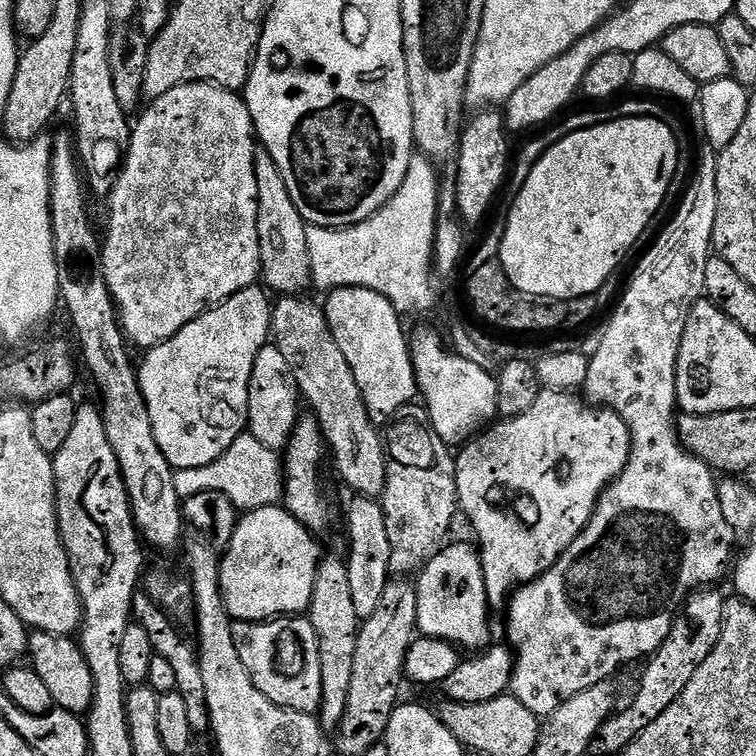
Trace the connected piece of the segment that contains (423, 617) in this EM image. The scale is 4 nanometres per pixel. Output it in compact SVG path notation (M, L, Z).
M451 544L441 547L437 551L434 559L429 564L424 565L418 579L415 581L416 597L418 598L416 627L425 637L434 640L446 640L449 644L459 646L461 649L476 648L472 650L484 650L489 647L490 641L488 639L491 638L492 632L488 629L490 609L480 554L473 545L471 548L468 544Z

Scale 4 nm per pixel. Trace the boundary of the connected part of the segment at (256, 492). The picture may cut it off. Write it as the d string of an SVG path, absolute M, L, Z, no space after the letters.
M245 434L237 438L234 446L222 454L210 466L197 468L177 468L174 471L174 490L178 490L181 498L187 498L203 492L221 492L234 502L241 513L253 512L266 506L277 506L284 499L284 470L282 460L275 452L271 452L258 438Z

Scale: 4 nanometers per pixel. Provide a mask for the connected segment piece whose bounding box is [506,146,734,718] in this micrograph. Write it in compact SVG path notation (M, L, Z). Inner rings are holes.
M708 146L702 147L700 152L700 169L696 172L696 181L692 184L692 189L684 196L684 201L680 204L680 209L676 212L676 217L669 222L664 228L664 233L657 238L652 244L652 249L645 254L640 260L640 265L636 268L636 273L632 276L632 281L628 284L628 289L623 289L622 295L619 297L618 303L615 305L614 311L607 317L608 325L604 328L604 337L600 340L600 345L596 348L596 353L591 353L590 359L588 361L588 377L584 383L583 391L588 392L587 399L591 401L593 405L599 406L601 408L610 408L613 412L617 412L622 419L626 422L628 427L628 433L632 439L632 453L628 459L628 464L624 467L624 472L621 474L619 480L613 480L607 488L604 489L603 495L600 496L600 501L596 503L596 512L592 516L592 521L588 523L587 527L584 528L582 534L576 539L576 541L571 544L566 551L558 558L558 562L555 566L551 568L548 572L544 573L543 576L539 576L536 580L532 581L530 584L526 584L517 587L510 603L507 605L506 613L508 612L508 640L507 643L510 645L514 653L514 663L512 666L512 687L510 689L511 695L518 698L518 702L522 702L522 706L526 706L526 710L530 710L535 716L541 718L547 718L550 713L554 710L558 710L558 706L562 706L562 702L566 702L570 698L574 698L574 694L582 694L582 690L590 690L590 686L595 684L603 684L605 682L611 681L611 676L615 674L619 668L624 668L627 664L632 664L635 660L643 661L645 658L650 658L654 655L657 650L666 642L666 638L670 634L672 627L676 622L676 617L680 615L682 611L682 606L687 603L689 597L693 592L697 590L707 589L709 586L716 586L716 583L723 578L724 575L729 575L730 565L733 563L732 560L732 540L734 541L734 533L732 527L726 522L726 514L722 514L722 502L720 501L720 489L718 487L717 477L714 475L712 469L706 467L702 461L700 461L696 456L692 456L684 449L684 445L680 443L680 435L676 433L676 417L678 415L678 405L676 403L676 367L678 366L678 354L680 353L680 347L682 346L682 334L686 330L686 322L688 321L688 315L690 310L695 306L696 301L704 296L704 283L706 282L706 262L709 256L713 255L714 249L712 246L712 235L714 234L714 218L718 218L718 178L716 177L716 157L717 153Z

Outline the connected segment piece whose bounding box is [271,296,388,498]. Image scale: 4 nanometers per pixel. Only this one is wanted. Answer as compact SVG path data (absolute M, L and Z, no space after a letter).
M286 296L277 299L272 305L272 334L271 339L274 341L278 350L282 350L282 355L286 357L287 364L290 365L290 370L296 379L296 385L300 387L300 394L305 405L310 407L311 415L316 417L316 421L320 424L320 430L324 433L324 442L327 451L336 459L336 472L349 484L353 489L351 490L357 496L370 496L373 498L383 497L384 487L386 486L386 462L388 461L386 449L381 433L378 431L377 425L370 422L368 417L368 407L362 398L362 390L358 390L358 382L354 382L354 370L350 370L350 362L346 362L342 350L338 350L338 342L334 342L334 334L330 334L330 326L324 317L324 309L319 303L315 304L312 300L304 300L308 298L301 298L300 296Z

